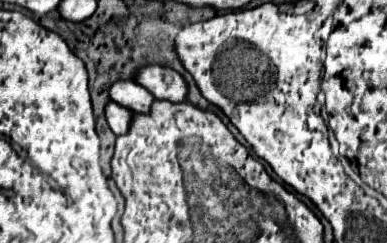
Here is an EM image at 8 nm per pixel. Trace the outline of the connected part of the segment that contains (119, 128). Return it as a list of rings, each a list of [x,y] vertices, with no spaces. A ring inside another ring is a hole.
[[[115,102],[107,104],[107,108],[105,108],[105,116],[107,116],[109,128],[111,128],[117,136],[125,134],[125,132],[129,130],[129,124],[133,122],[133,112],[131,112],[129,108],[121,108],[121,106],[115,104]]]

